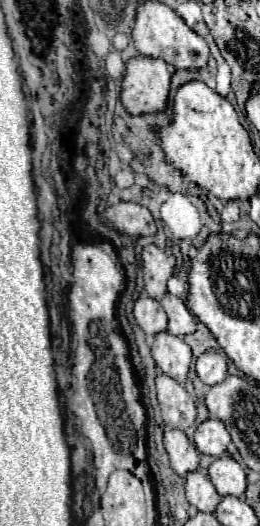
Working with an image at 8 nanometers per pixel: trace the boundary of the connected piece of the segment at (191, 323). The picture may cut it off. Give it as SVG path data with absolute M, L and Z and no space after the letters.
M167 294L163 300L161 300L167 316L169 316L169 328L167 332L169 334L175 334L175 336L187 336L187 334L193 334L197 330L197 320L195 316L189 312L189 308L185 306L185 302L173 294Z

